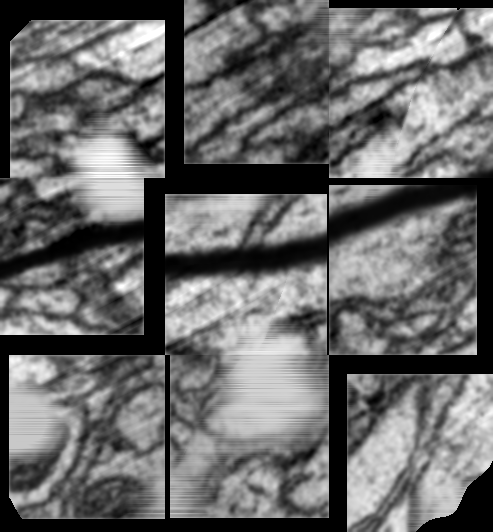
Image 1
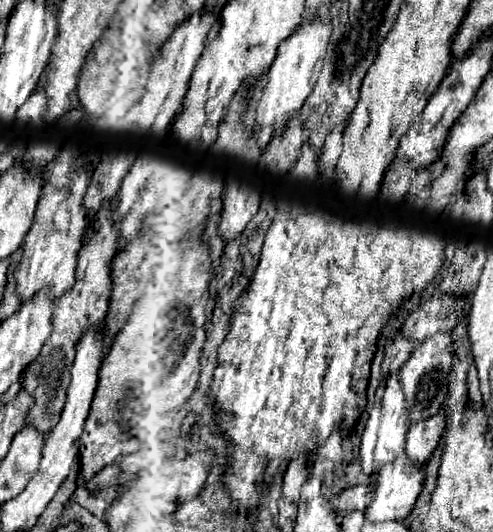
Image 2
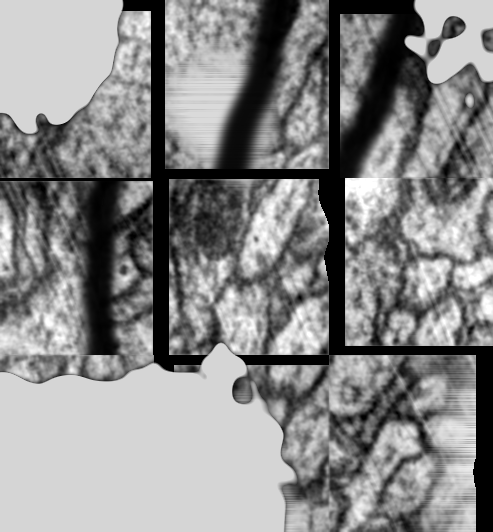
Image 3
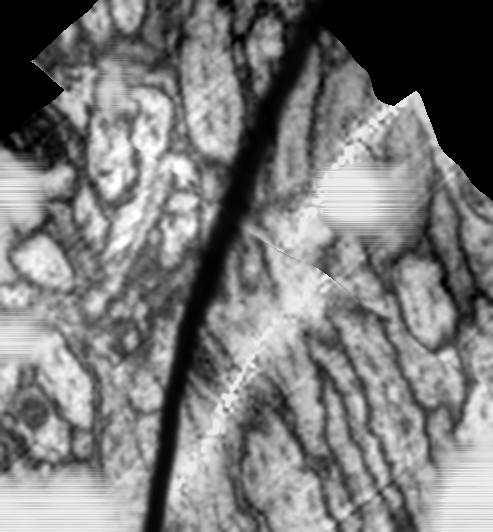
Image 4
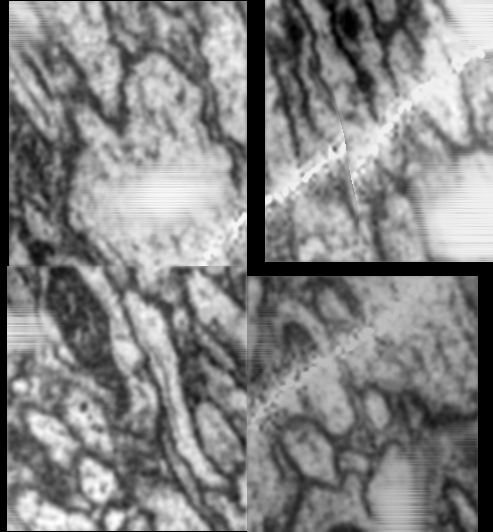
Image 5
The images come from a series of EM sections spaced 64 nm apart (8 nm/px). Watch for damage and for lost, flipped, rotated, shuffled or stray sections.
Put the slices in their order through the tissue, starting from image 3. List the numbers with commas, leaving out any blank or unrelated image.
3, 2, 5, 1, 4

